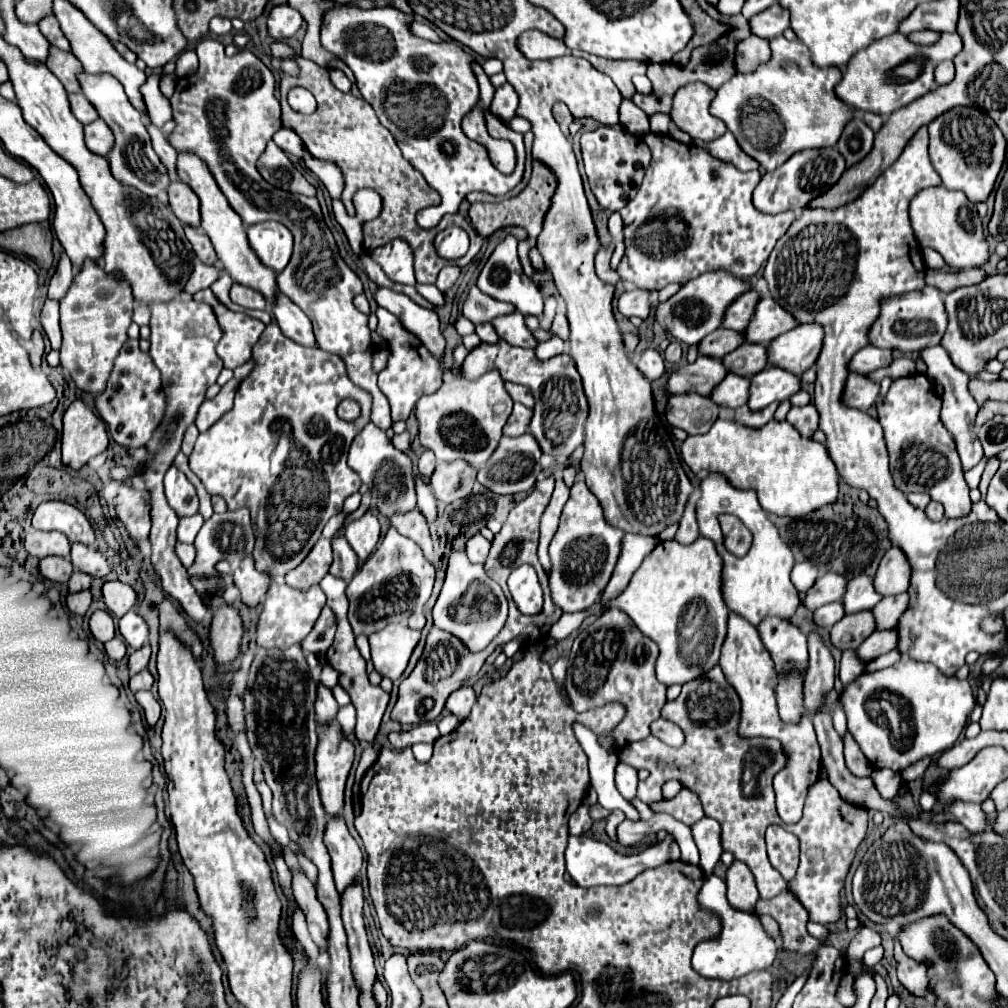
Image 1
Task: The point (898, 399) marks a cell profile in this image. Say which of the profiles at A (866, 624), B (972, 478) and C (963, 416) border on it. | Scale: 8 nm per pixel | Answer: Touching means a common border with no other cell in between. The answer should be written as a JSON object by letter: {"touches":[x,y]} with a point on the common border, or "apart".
{"A":"apart","B":{"touches":[966,482]},"C":{"touches":[951,435]}}

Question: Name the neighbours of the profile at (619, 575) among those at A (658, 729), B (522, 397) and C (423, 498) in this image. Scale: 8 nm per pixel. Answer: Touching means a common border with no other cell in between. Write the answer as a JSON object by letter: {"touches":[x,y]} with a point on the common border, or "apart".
{"A":"apart","B":"apart","C":"apart"}

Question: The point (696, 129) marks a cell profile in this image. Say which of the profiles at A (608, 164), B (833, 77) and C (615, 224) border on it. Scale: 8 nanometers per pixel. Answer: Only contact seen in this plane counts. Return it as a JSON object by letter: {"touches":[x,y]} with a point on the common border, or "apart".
{"A":"apart","B":{"touches":[716,116]},"C":"apart"}

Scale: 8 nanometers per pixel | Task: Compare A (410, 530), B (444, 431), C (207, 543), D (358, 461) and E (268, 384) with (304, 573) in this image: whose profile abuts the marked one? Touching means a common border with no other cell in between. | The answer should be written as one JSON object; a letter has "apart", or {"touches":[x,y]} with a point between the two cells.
{"A":"apart","B":"apart","C":"apart","D":"apart","E":{"touches":[303,559]}}

